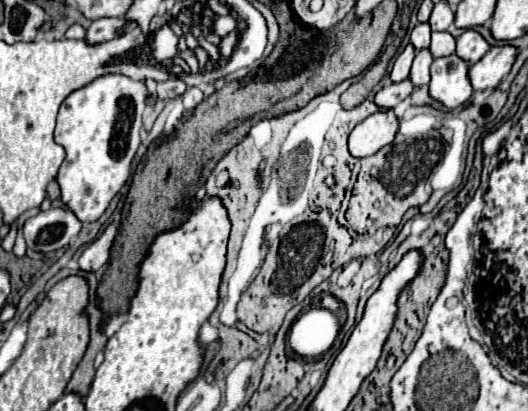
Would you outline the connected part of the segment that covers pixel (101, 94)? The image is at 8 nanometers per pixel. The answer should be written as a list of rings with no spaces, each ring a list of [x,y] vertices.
[[[111,73],[93,79],[87,87],[73,91],[59,107],[55,143],[63,145],[67,157],[59,169],[57,183],[63,203],[79,221],[95,221],[121,191],[129,173],[135,151],[141,143],[141,115],[147,105],[145,81]]]

